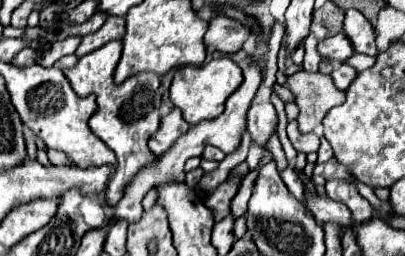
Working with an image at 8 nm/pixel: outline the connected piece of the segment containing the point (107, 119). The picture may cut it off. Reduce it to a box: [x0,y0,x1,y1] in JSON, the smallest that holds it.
[63,41,161,207]

